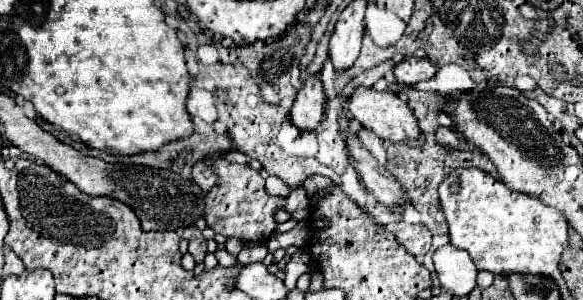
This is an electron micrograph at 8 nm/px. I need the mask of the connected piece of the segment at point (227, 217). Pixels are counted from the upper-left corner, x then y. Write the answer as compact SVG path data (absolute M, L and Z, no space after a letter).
M217 158L213 168L219 176L219 182L207 194L207 226L227 238L239 238L245 242L267 240L277 228L275 210L285 206L285 198L269 196L265 190L265 178L249 166L233 164L227 158Z

